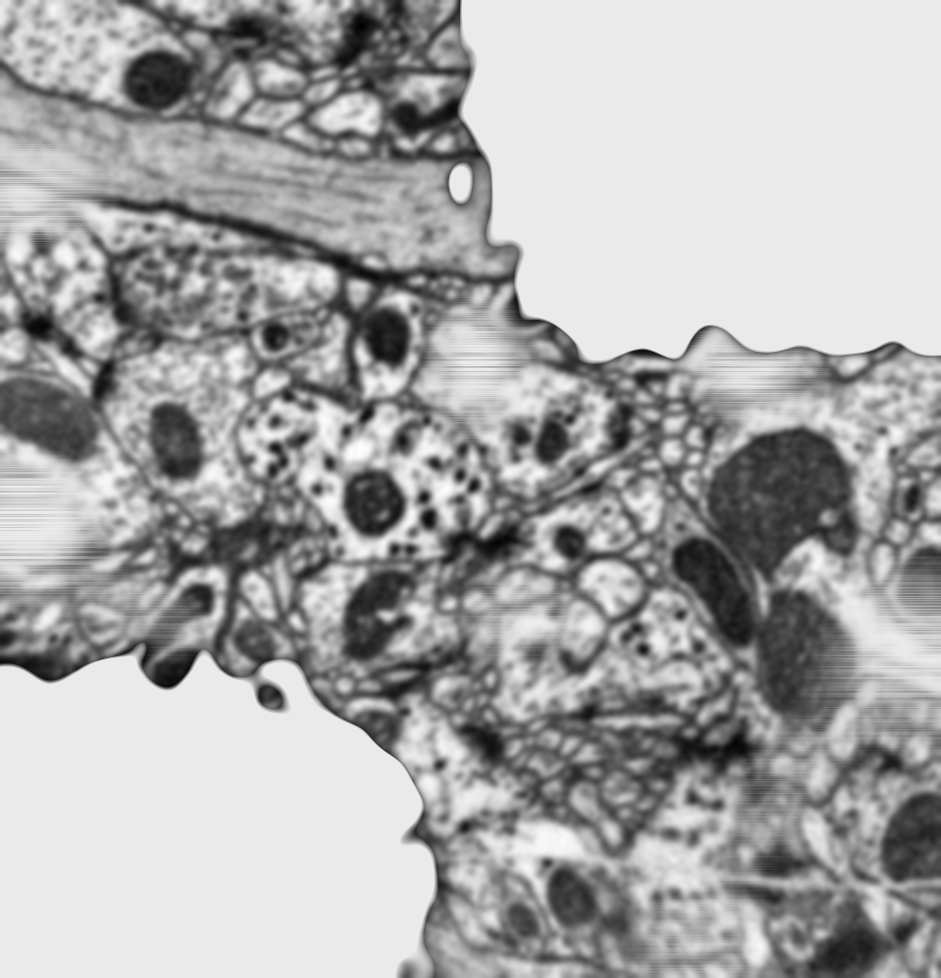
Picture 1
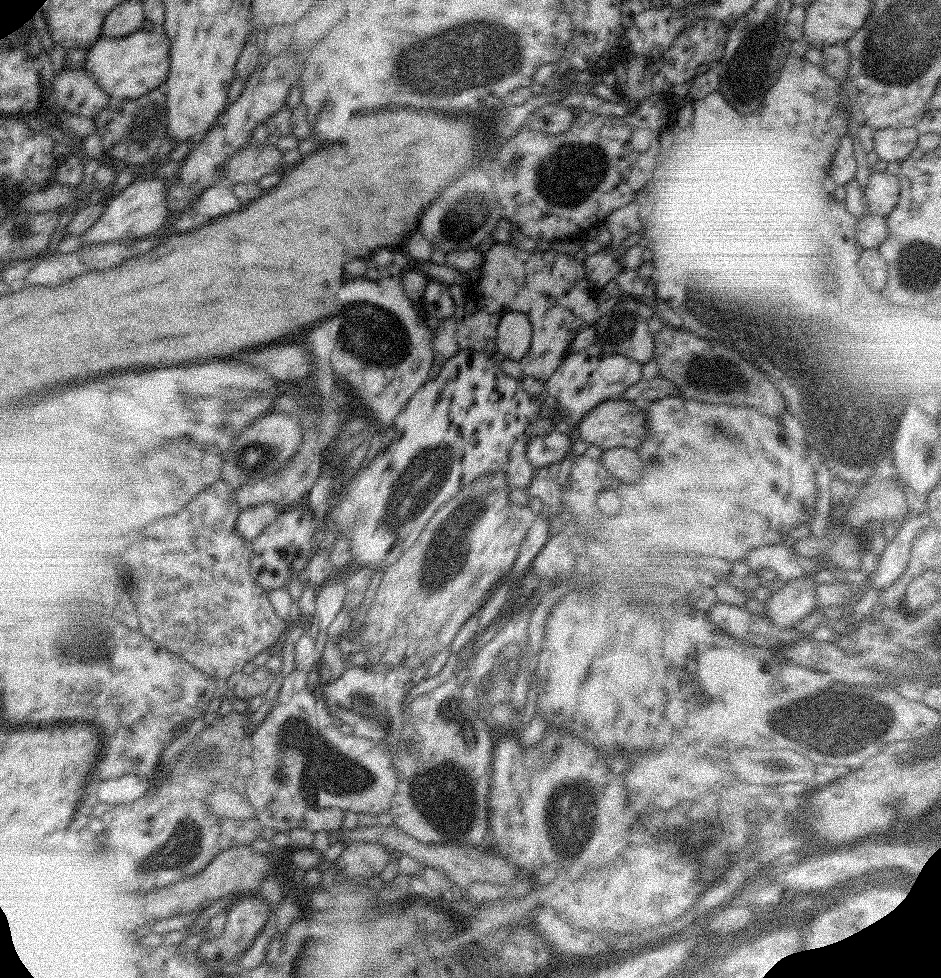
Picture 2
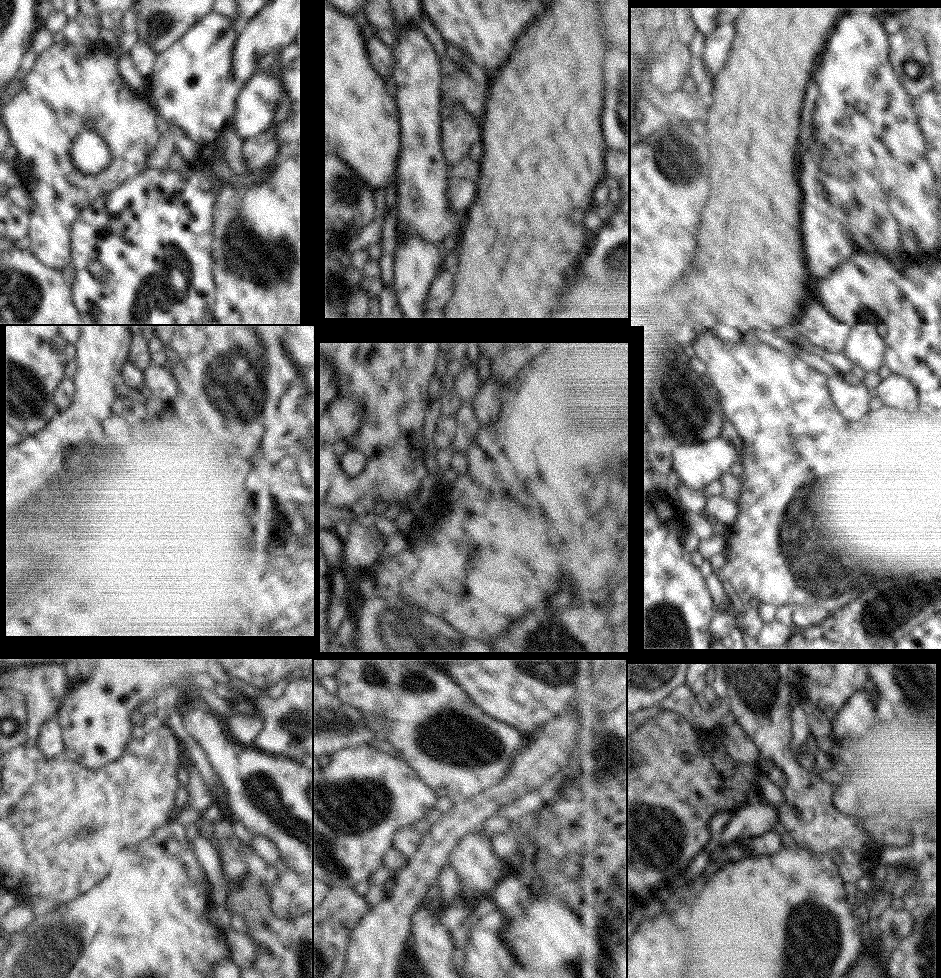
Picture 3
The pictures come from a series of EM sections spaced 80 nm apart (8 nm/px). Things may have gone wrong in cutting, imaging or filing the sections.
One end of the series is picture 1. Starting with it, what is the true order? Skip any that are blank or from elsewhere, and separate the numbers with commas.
1, 3, 2

